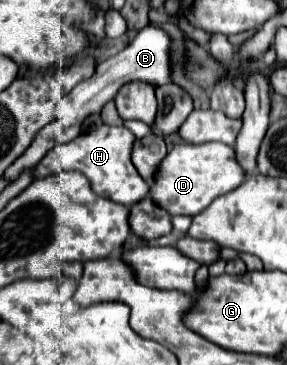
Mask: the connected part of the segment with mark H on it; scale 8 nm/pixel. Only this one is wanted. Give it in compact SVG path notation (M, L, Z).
M100 126L92 132L82 132L68 144L58 144L52 148L36 166L34 178L44 178L56 172L68 172L78 170L84 176L88 176L92 190L108 198L112 202L132 206L148 196L148 184L142 180L142 176L136 172L132 164L132 142L136 142L136 136L126 126Z

